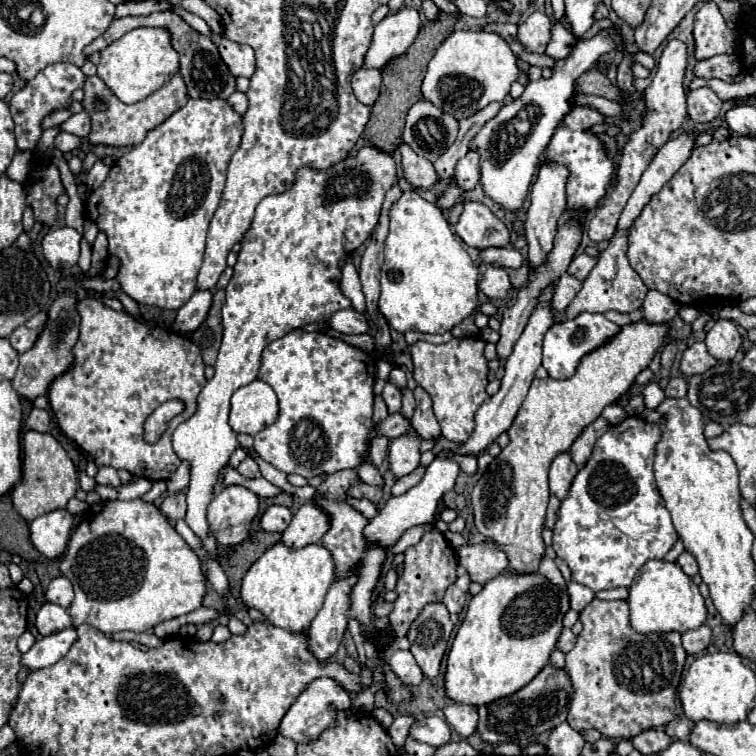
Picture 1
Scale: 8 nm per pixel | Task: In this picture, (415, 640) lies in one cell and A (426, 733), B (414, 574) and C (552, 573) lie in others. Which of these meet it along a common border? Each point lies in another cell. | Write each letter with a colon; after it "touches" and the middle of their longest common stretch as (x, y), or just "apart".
A: apart
B: touches (419, 613)
C: apart

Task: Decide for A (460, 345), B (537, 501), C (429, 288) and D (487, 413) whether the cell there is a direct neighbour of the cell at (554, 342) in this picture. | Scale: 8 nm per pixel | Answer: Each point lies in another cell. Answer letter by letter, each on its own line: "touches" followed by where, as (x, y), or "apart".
A: apart
B: touches (583, 357)
C: apart
D: touches (542, 349)

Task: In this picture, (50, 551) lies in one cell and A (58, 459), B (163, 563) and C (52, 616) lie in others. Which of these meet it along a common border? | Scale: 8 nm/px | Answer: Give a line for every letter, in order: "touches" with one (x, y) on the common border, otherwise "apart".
A: touches (47, 512)
B: touches (68, 540)
C: apart

